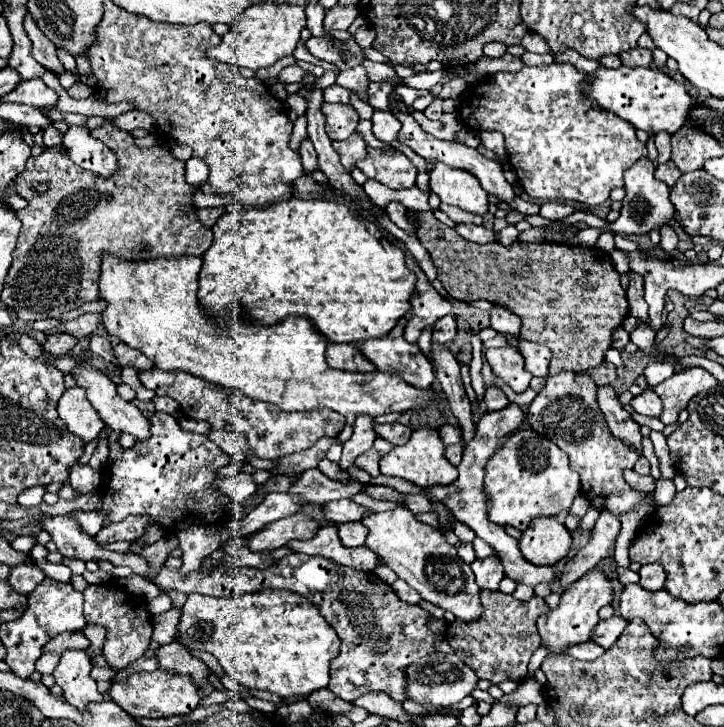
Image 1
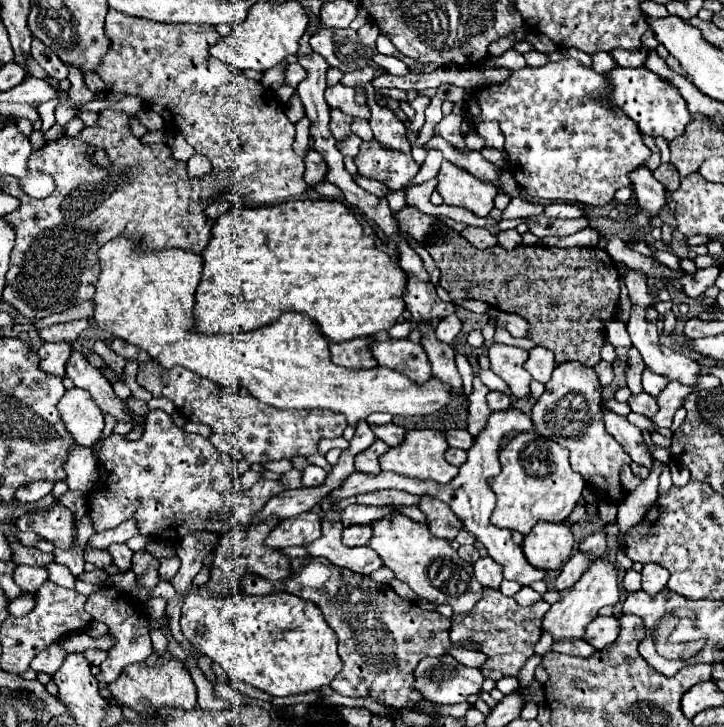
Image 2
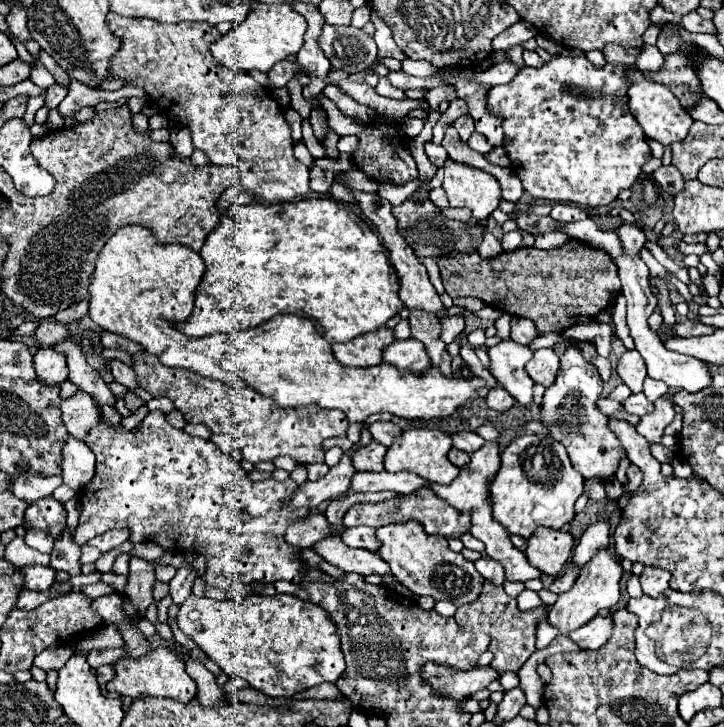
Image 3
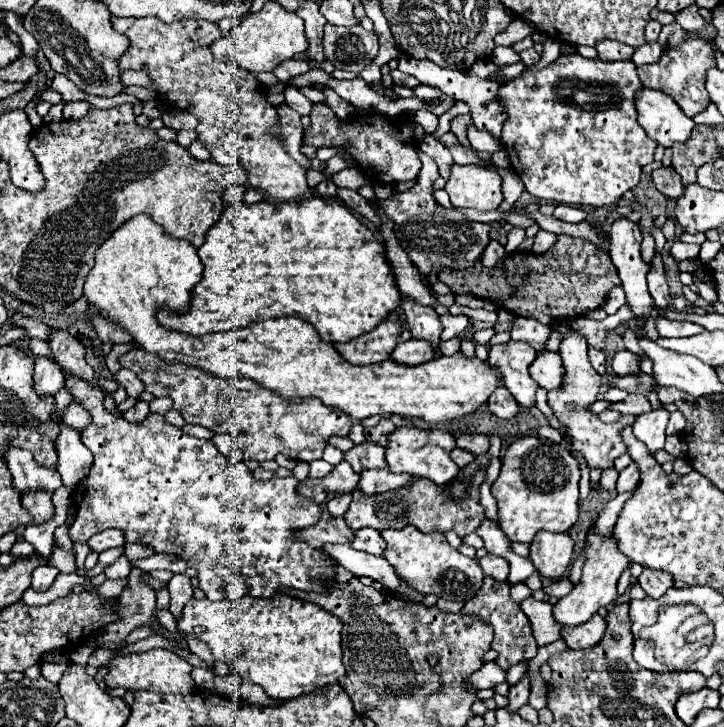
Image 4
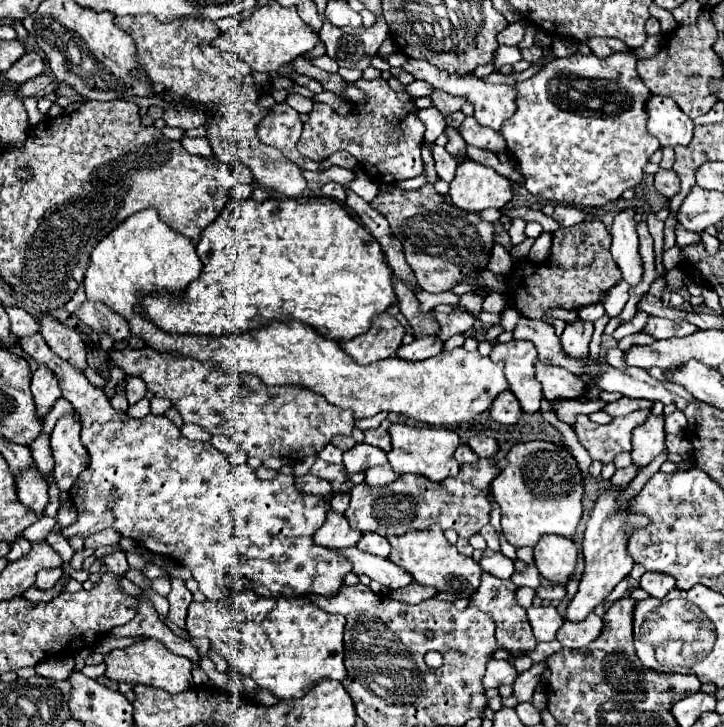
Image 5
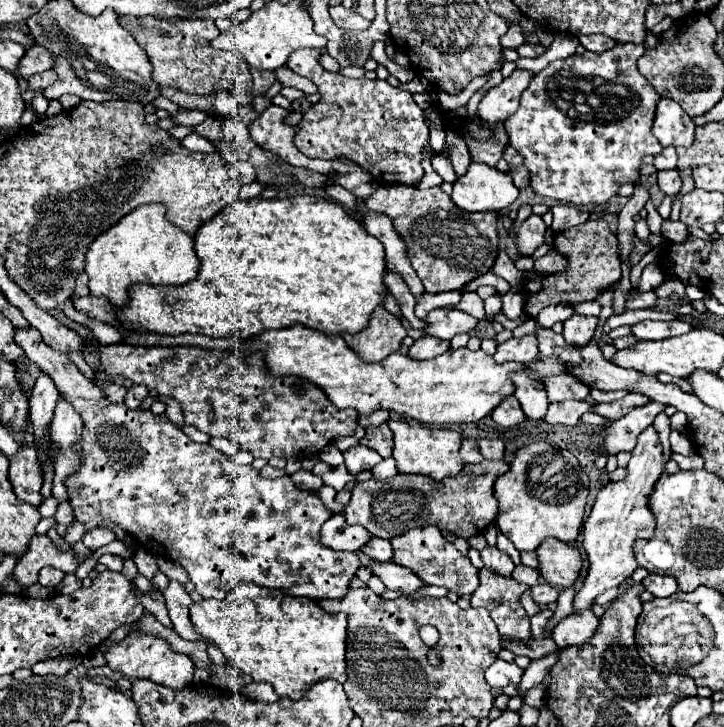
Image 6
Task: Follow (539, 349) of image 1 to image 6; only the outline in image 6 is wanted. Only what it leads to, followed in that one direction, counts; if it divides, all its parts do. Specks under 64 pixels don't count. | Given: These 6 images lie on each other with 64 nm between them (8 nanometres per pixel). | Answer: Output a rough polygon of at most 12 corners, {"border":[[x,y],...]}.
{"border":[[574,376],[542,380],[550,402],[584,400],[590,392]]}

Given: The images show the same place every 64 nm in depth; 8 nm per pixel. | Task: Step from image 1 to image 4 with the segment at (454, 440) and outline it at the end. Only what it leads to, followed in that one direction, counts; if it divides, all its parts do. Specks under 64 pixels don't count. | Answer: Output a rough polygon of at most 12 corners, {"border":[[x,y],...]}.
{"border":[[462,434],[456,438],[458,448],[474,456],[488,450],[484,434]]}

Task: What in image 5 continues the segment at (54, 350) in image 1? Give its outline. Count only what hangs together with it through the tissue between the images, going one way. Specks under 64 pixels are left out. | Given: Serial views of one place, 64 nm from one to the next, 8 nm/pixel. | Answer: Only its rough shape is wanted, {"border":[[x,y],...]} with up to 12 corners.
{"border":[[42,364],[32,378],[36,412],[42,420],[60,396],[60,384]]}

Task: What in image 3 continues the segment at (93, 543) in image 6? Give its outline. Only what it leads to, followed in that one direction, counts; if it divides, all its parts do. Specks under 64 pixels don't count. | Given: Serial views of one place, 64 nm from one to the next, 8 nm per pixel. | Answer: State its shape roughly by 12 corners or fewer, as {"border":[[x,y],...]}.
{"border":[[128,528],[108,530],[92,538],[88,546],[102,552],[130,538]]}

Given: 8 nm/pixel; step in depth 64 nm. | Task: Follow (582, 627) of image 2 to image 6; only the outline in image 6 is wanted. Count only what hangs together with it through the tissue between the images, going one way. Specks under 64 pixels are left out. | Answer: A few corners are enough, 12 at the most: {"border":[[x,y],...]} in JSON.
{"border":[[654,426],[636,438],[628,476],[608,482],[584,522],[588,576],[574,612],[638,568],[650,538],[646,496],[664,470]]}

